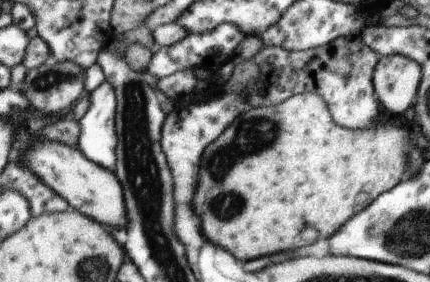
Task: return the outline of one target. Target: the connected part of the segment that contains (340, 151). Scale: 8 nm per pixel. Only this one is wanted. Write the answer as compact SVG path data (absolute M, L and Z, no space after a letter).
M302 91L275 105L253 106L252 110L248 110L236 118L236 122L232 122L232 126L228 126L228 130L224 130L224 134L220 134L220 138L216 138L216 142L212 142L212 146L208 146L208 150L204 150L204 158L200 158L200 174L196 180L196 194L192 196L192 211L199 218L202 214L202 236L208 242L228 250L232 256L236 254L238 260L246 262L252 258L260 258L264 254L296 250L298 246L306 244L306 234L308 234L308 240L312 240L312 238L329 239L344 222L354 217L360 210L364 210L368 204L375 201L379 194L390 190L394 184L398 185L404 174L404 156L410 154L408 146L408 132L404 128L396 128L390 124L377 124L360 129L338 126L331 118L320 95Z

